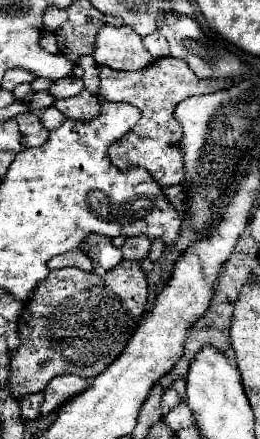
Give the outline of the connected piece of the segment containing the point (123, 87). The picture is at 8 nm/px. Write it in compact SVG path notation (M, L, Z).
M159 58L153 64L149 64L143 70L135 72L119 72L111 70L107 66L99 66L99 78L101 78L101 90L99 96L109 102L129 102L137 106L143 116L139 120L139 126L135 126L127 136L117 140L109 148L109 158L115 168L129 170L143 166L161 188L179 184L183 180L183 166L181 166L181 128L173 120L175 106L189 96L199 94L211 94L223 88L229 88L233 84L231 78L211 78L211 80L199 80L185 60L179 58Z

